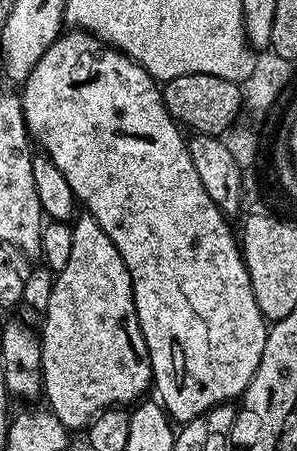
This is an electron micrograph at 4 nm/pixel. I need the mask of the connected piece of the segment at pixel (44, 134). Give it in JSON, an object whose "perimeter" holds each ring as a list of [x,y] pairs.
{"perimeter":[[[79,29],[69,30],[67,33],[61,34],[59,39],[54,40],[48,49],[42,53],[42,57],[36,65],[34,65],[28,80],[22,85],[22,102],[24,105],[24,120],[28,126],[28,133],[32,136],[35,146],[39,148],[43,154],[48,156],[50,162],[58,165],[60,172],[66,177],[66,181],[70,181],[70,189],[76,195],[79,206],[83,208],[87,214],[94,217],[94,221],[98,221],[98,225],[102,225],[102,229],[106,229],[106,237],[110,237],[110,241],[114,241],[114,249],[118,249],[118,253],[122,253],[122,261],[126,261],[126,269],[130,273],[130,281],[132,282],[132,292],[134,293],[134,305],[138,313],[138,325],[142,337],[146,341],[146,349],[150,353],[150,361],[152,362],[152,382],[154,391],[157,391],[158,402],[161,407],[168,413],[168,418],[177,424],[183,425],[188,423],[194,417],[198,417],[202,413],[206,413],[212,407],[219,407],[227,404],[229,401],[236,401],[243,396],[246,388],[250,385],[250,377],[254,377],[254,369],[258,369],[258,361],[262,361],[262,349],[266,345],[266,337],[268,336],[269,324],[266,322],[264,314],[258,309],[258,301],[254,301],[254,289],[250,285],[250,273],[244,264],[244,256],[242,248],[238,242],[237,236],[232,235],[232,227],[229,220],[218,209],[218,205],[214,205],[214,201],[210,201],[210,193],[206,193],[206,189],[202,189],[202,181],[198,181],[198,173],[194,170],[194,161],[190,161],[190,153],[188,152],[188,144],[185,136],[182,134],[181,128],[175,119],[170,117],[170,113],[164,104],[164,97],[161,88],[158,86],[157,80],[153,79],[150,73],[146,73],[146,69],[142,69],[142,65],[138,65],[130,56],[117,51],[115,47],[108,46],[102,39],[97,39],[94,35],[89,35],[87,31]]]}

